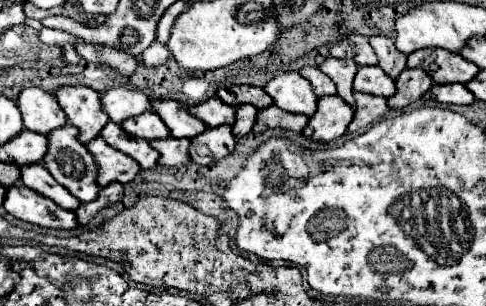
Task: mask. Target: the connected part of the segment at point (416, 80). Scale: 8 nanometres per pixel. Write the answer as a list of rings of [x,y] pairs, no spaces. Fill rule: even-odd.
[[[404,69],[402,75],[396,79],[396,95],[388,99],[392,109],[404,109],[410,103],[418,101],[426,91],[432,87],[432,77],[426,71],[418,69]]]

